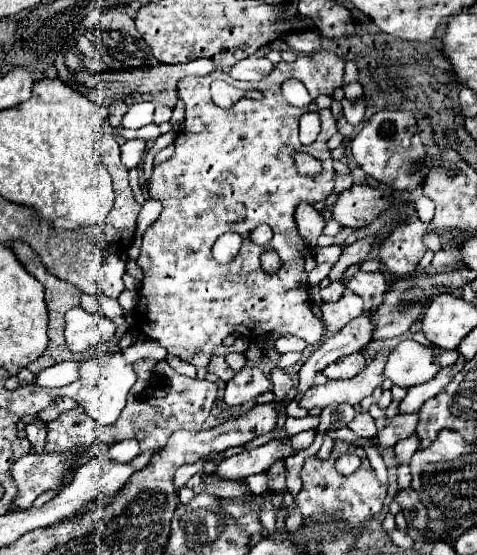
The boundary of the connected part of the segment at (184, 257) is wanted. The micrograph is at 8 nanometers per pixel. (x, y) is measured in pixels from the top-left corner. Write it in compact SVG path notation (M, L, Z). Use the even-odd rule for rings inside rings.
M278 88L262 92L262 98L258 100L244 100L240 110L214 110L211 93L208 100L198 100L198 104L194 106L184 105L184 128L174 140L176 150L172 158L154 168L154 174L150 178L150 196L160 200L164 208L160 218L142 236L138 266L144 270L144 280L136 306L140 332L160 342L160 346L164 346L168 354L178 356L180 360L186 360L196 368L206 366L214 346L222 344L222 340L232 332L238 332L250 340L258 340L256 336L266 334L294 334L308 344L318 344L324 336L324 326L320 318L316 318L310 310L308 280L304 274L308 272L308 264L314 260L314 254L306 252L306 244L296 232L294 210L300 202L314 204L318 200L326 200L334 190L332 156L326 148L330 136L338 132L332 112L314 108L318 114L322 114L322 130L314 144L302 146L298 140L298 118L302 116L302 110L292 108L282 98ZM296 150L322 160L322 174L314 180L300 176L292 160L292 152ZM258 224L268 224L274 230L270 246L274 246L280 260L286 262L274 274L264 272L260 266L258 256L266 252L266 248L254 246L248 240L250 230L254 230ZM224 232L236 232L242 236L242 248L232 264L220 264L212 256L212 246ZM198 350L202 350L202 356L194 358Z

